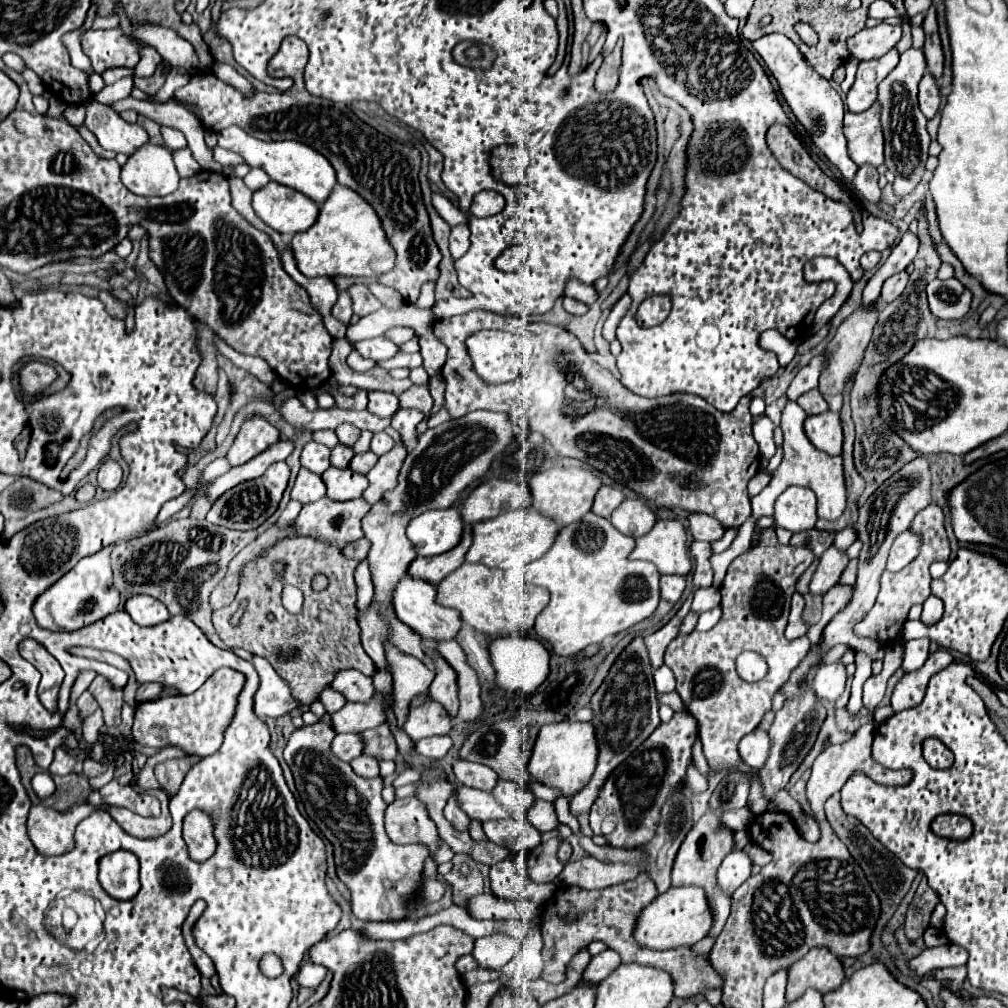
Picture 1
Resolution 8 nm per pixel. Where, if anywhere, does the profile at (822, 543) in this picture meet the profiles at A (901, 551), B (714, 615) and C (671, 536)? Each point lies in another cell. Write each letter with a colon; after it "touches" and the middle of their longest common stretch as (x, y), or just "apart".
A: apart
B: apart
C: apart

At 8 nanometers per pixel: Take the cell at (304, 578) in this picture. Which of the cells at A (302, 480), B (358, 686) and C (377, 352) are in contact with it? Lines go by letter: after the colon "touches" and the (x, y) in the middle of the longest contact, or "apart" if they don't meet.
A: apart
B: touches (350, 668)
C: apart

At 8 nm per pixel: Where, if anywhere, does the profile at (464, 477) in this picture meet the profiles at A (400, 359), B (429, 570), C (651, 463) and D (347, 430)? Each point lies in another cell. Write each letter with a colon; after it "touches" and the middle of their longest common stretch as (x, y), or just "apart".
A: apart
B: touches (408, 565)
C: touches (491, 410)
D: apart

